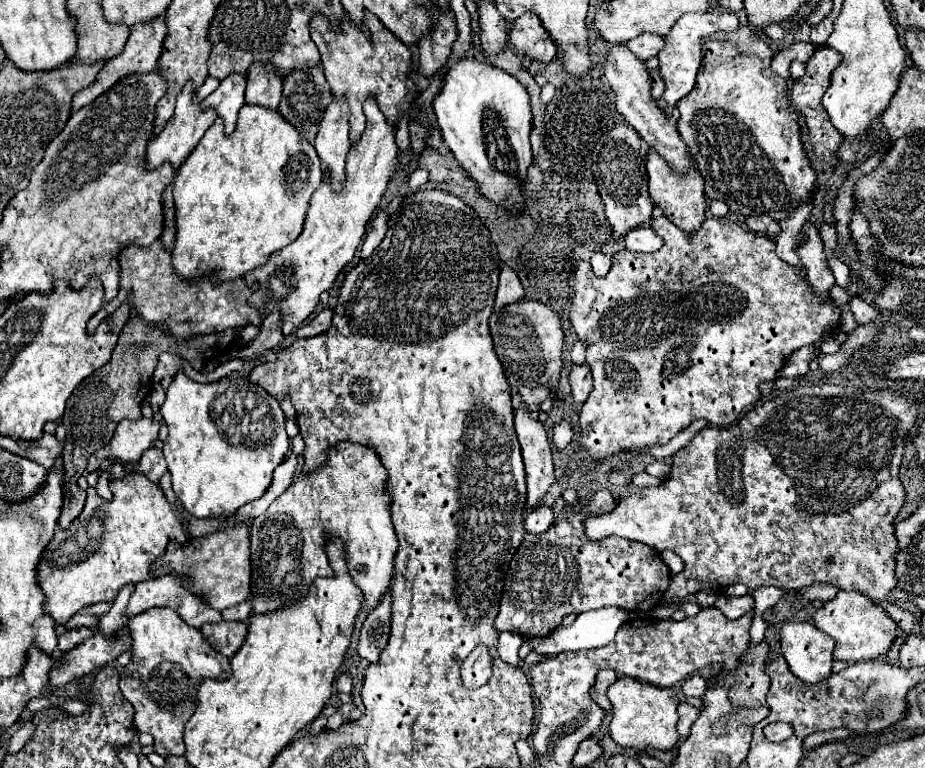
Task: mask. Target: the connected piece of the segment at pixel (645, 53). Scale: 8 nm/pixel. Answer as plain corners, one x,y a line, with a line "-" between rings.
642,33
640,37
632,39
626,43
630,51
634,51
640,59
650,59
654,57
656,53
660,53
660,49
664,47
664,37
656,35
656,33

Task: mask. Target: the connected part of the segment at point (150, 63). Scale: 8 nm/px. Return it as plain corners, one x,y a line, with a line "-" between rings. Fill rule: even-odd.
164,15
156,17
156,21
144,21
144,25
136,25
136,29
132,29
128,43
124,47
124,53
120,53
120,57
114,57
112,61
106,61
106,65
102,67
102,71
98,73
96,81
92,87
82,89
80,93
76,93
76,97
72,99
72,111
82,109
84,105
92,103
96,97
100,97
104,91
108,91
118,79
122,79
128,73
146,73
152,71
158,65
160,53
162,53
162,43
166,37
166,25
164,25

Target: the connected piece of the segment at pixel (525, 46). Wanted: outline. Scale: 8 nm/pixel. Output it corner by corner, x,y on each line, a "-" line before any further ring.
524,13
512,23
508,33
510,45
524,53
530,61
550,63
556,57
556,45
540,25
540,19
534,13

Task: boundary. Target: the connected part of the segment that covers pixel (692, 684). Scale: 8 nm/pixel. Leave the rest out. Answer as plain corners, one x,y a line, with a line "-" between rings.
692,675
682,683
682,691
686,697
702,697
706,691
706,679
702,675

